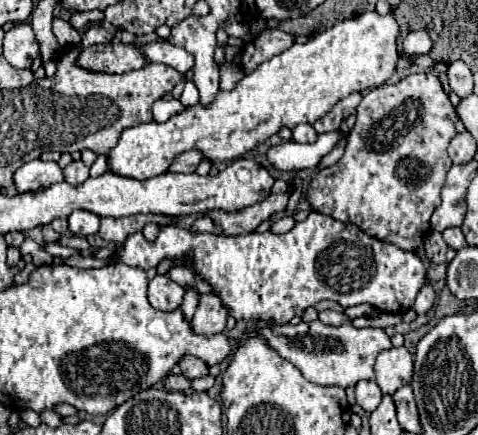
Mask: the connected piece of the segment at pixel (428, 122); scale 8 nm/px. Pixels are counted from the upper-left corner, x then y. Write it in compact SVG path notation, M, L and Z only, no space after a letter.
M412 74L394 86L370 90L356 108L356 124L348 134L344 156L334 166L322 168L316 174L308 188L308 202L314 210L340 222L356 224L378 240L390 242L402 250L416 250L430 230L430 216L440 204L440 190L452 168L446 148L456 136L454 122L456 110L436 74Z

